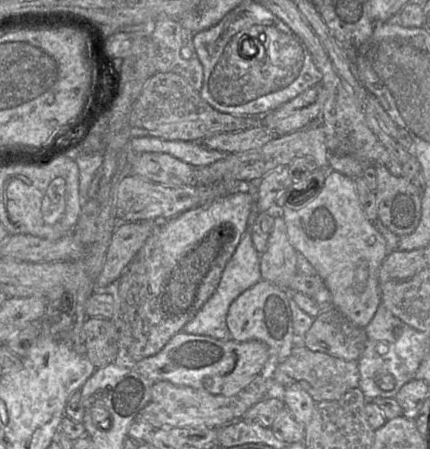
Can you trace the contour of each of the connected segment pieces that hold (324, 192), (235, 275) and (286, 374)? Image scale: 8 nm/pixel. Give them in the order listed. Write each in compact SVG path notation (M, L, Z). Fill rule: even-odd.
M337 171L328 173L314 197L303 203L287 203L280 209L289 241L303 254L329 289L333 307L359 327L365 327L382 303L379 288L379 270L387 256L387 244L382 234L364 214L357 195L355 179Z
M258 182L245 183L244 189L252 197L252 210L248 218L248 229L241 238L231 259L225 266L216 290L196 315L183 327L182 332L194 335L210 336L219 340L231 339L226 323L230 305L239 295L262 280L260 272L260 253L253 245L250 230L250 227L254 224L257 215L259 214L258 208L256 207Z
M296 345L272 373L275 384L283 387L298 387L305 390L315 402L335 401L349 390L359 386L360 373L357 361L346 361L334 356L315 352L303 345Z

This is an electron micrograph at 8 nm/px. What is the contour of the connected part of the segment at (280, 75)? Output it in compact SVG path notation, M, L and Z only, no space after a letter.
M244 1L214 26L192 35L203 68L201 98L219 112L263 117L317 85L322 74L304 42L257 1Z

